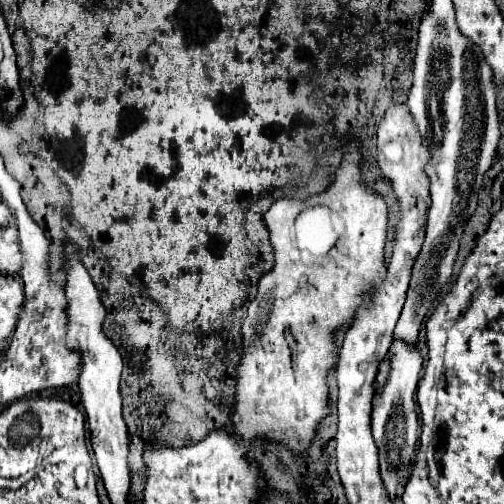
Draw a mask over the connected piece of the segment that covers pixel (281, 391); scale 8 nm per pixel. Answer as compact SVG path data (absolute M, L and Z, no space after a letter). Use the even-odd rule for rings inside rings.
M347 141L343 145L345 157L341 167L337 169L335 183L321 195L309 197L307 201L299 199L279 199L273 207L263 215L267 229L271 233L271 245L275 253L273 271L265 273L259 281L259 293L249 303L249 313L243 323L243 357L239 365L239 381L237 381L237 405L235 415L231 417L245 441L257 435L273 435L277 441L285 441L295 453L301 453L309 447L309 439L315 435L317 423L329 413L327 405L327 373L337 363L335 357L335 331L343 323L351 323L357 307L363 303L363 297L381 283L385 275L385 235L387 235L387 205L385 199L373 195L361 183L361 155L357 147L351 147ZM315 205L329 207L335 215L343 215L345 231L337 239L335 247L329 253L323 251L301 251L301 247L293 241L293 225L297 215Z

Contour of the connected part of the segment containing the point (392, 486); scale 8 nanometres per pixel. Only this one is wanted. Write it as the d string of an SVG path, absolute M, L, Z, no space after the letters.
M395 341L389 349L389 377L385 385L379 389L379 393L373 397L373 413L371 413L371 427L373 437L379 447L379 461L381 461L381 477L389 491L389 495L395 499L399 491L399 479L407 479L409 465L415 455L415 443L417 443L417 413L415 413L415 401L413 395L417 391L423 357L415 345L409 345L405 341Z

